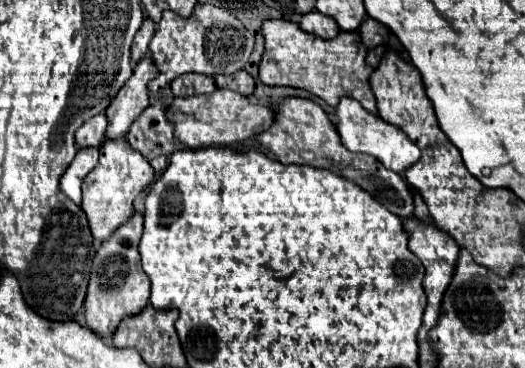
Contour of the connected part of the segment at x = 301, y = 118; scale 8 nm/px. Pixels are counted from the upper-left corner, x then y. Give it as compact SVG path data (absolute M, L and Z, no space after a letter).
M300 97L284 99L284 103L276 107L276 123L268 131L256 135L256 139L284 165L294 163L294 165L328 169L340 177L354 181L356 185L362 185L362 189L366 189L374 199L378 199L388 211L396 213L398 217L406 219L408 215L410 217L414 215L414 195L404 177L394 171L388 171L386 167L382 167L382 163L378 163L370 155L358 155L346 151L336 131L336 125L322 111L322 107L310 99L300 99Z

